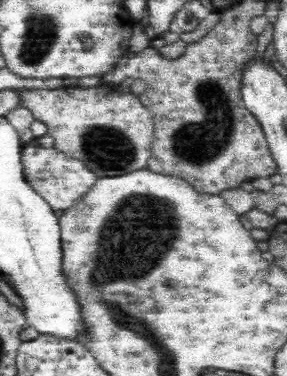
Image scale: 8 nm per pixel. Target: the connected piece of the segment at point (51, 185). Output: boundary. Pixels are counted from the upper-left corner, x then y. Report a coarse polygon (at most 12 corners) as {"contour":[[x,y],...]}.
{"contour":[[35,141],[24,173],[55,211],[72,208],[99,179],[79,160]]}

